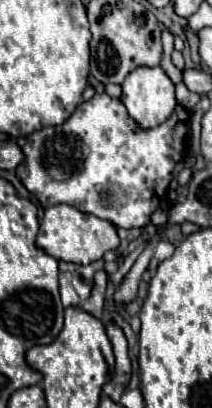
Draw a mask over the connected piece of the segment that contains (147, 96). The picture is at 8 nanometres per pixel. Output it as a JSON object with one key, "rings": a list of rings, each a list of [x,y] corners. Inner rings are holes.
{"rings":[[[162,66],[134,68],[122,82],[120,100],[140,128],[152,128],[166,122],[178,104],[174,84]]]}

